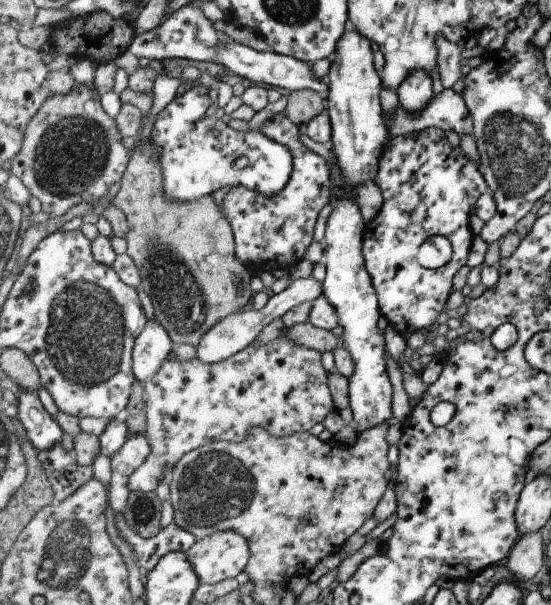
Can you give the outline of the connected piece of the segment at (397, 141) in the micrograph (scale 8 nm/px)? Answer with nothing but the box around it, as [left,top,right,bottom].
[366,128,489,337]

